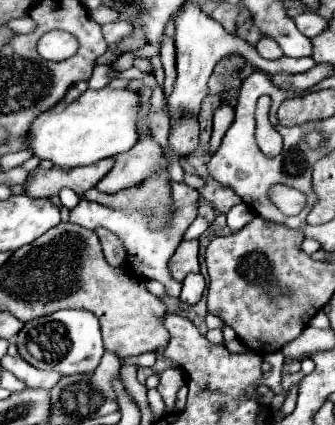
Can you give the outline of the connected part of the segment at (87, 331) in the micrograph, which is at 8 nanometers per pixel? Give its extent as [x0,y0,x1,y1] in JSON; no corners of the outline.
[16,310,104,376]

